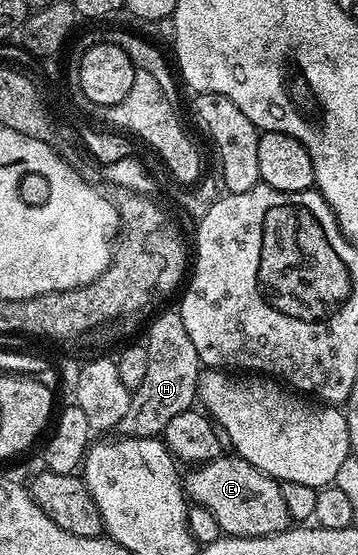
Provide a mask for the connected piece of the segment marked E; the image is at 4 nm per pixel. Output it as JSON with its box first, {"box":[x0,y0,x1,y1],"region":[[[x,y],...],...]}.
{"box":[182,456,290,538],"region":[[[221,456],[193,465],[189,470],[192,471],[182,478],[185,495],[195,505],[210,508],[225,535],[234,538],[270,537],[289,529],[290,519],[282,501],[280,483],[261,470],[255,470],[244,458]]]}

